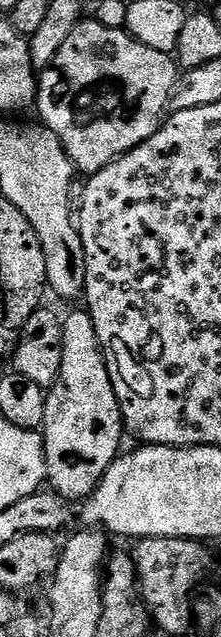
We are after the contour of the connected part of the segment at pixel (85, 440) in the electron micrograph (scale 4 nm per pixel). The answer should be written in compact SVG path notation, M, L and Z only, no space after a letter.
M79 308L63 318L63 351L59 378L47 390L45 420L41 427L47 482L64 500L86 500L99 487L109 464L121 453L125 427L123 413L109 376L107 357L99 347L93 320Z

